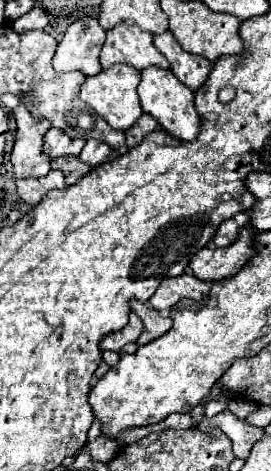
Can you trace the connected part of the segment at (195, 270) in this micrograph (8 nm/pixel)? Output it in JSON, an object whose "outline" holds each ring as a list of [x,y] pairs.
{"outline":[[[243,227],[239,233],[239,239],[233,245],[225,249],[217,249],[217,247],[199,249],[195,257],[189,261],[191,273],[197,279],[209,281],[209,283],[235,275],[247,263],[247,259],[255,253],[253,235],[255,231],[251,227]]]}

